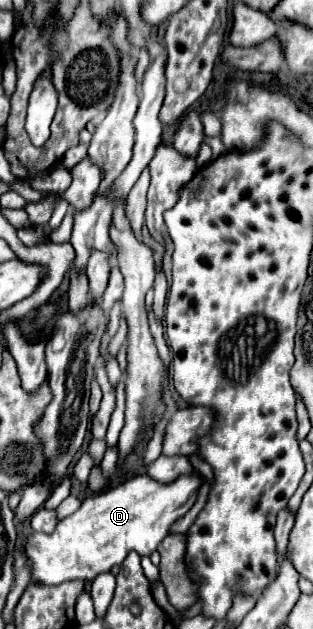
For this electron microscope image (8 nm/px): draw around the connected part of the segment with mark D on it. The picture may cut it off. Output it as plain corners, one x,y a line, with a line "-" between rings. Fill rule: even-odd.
136,474
106,492
92,494
82,502
82,506
74,514
58,520
56,530
52,534
42,534
42,532
28,534
24,554
32,570
30,582
40,586
58,586
68,580
94,580
98,574
108,572
112,566
120,564
132,550
140,552
140,556
150,556
156,550
156,546
162,542
162,538
168,536
170,524
182,518
192,508
198,488
200,488
200,480
196,480
196,476
190,474
180,476
172,484
158,484
146,474

